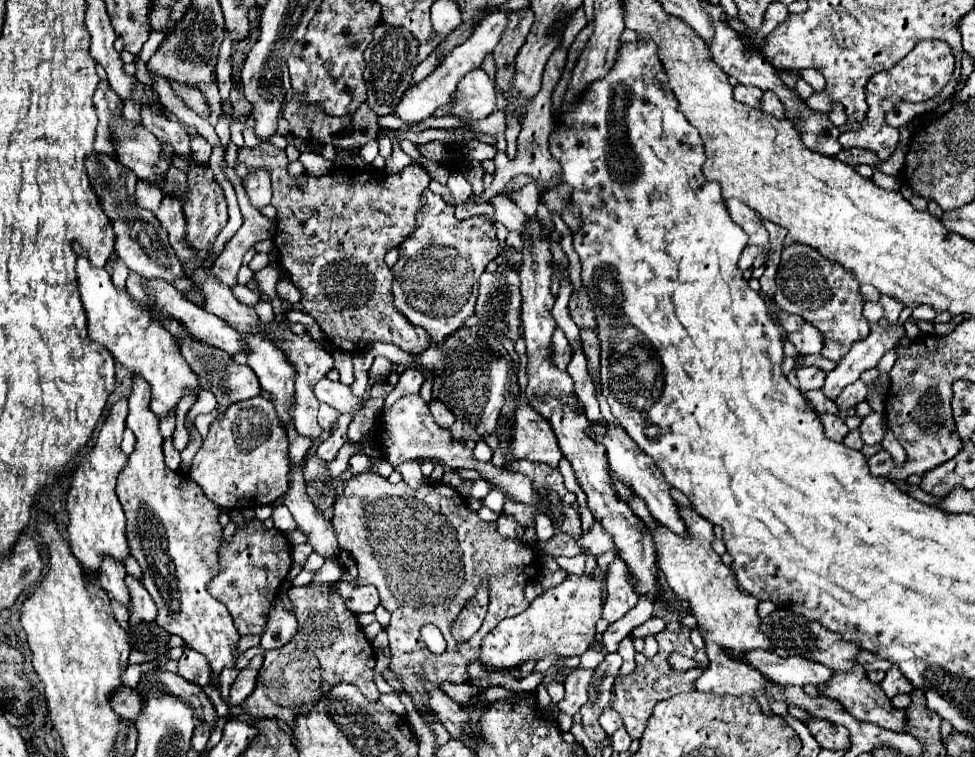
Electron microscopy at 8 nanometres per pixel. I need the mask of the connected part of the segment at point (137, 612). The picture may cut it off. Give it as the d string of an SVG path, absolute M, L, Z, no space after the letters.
M127 574L125 583L128 584L130 596L132 596L130 624L132 626L140 626L144 622L152 622L156 618L156 604L148 596L148 592L144 592L142 583L130 574Z

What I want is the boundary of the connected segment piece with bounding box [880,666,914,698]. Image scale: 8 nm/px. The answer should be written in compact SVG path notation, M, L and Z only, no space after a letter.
M892 666L892 668L888 670L888 674L886 674L886 678L880 682L880 686L884 688L884 692L886 692L888 698L892 698L892 696L896 696L896 694L910 694L910 692L914 690L914 686L904 678L904 674L900 672L900 668L896 668L896 666Z

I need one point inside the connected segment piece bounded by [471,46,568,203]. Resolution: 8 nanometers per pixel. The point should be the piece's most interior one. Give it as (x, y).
(532, 158)

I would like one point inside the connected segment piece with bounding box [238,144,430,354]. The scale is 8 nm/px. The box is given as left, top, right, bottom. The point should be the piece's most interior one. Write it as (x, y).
(332, 232)

